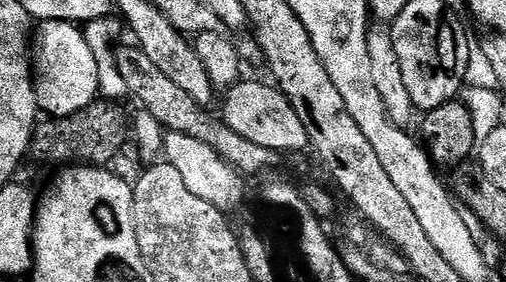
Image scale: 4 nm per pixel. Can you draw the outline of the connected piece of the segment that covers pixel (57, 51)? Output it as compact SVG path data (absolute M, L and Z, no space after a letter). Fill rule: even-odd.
M47 20L37 28L31 39L31 62L38 108L46 116L62 119L98 102L99 65L95 65L95 53L87 45L84 30L63 20Z

